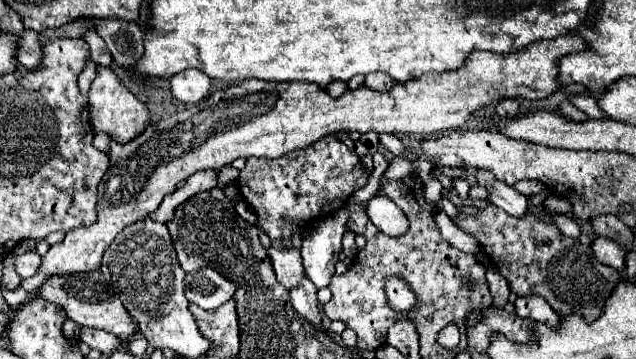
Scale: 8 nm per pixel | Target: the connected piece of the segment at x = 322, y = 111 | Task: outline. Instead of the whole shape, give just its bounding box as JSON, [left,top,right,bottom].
[22,34,586,294]

